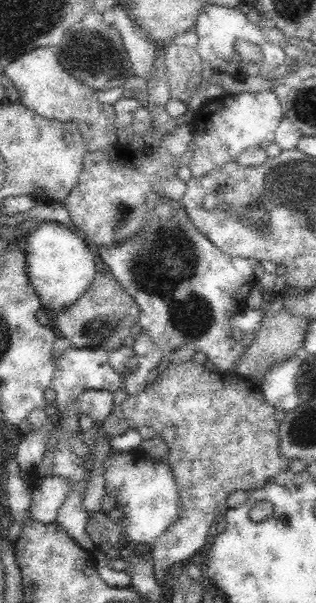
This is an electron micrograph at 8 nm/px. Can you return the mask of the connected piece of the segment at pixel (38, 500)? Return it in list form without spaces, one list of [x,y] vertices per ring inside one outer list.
[[[50,474],[32,488],[29,514],[40,523],[55,523],[61,503],[67,496],[67,482],[64,478]]]

